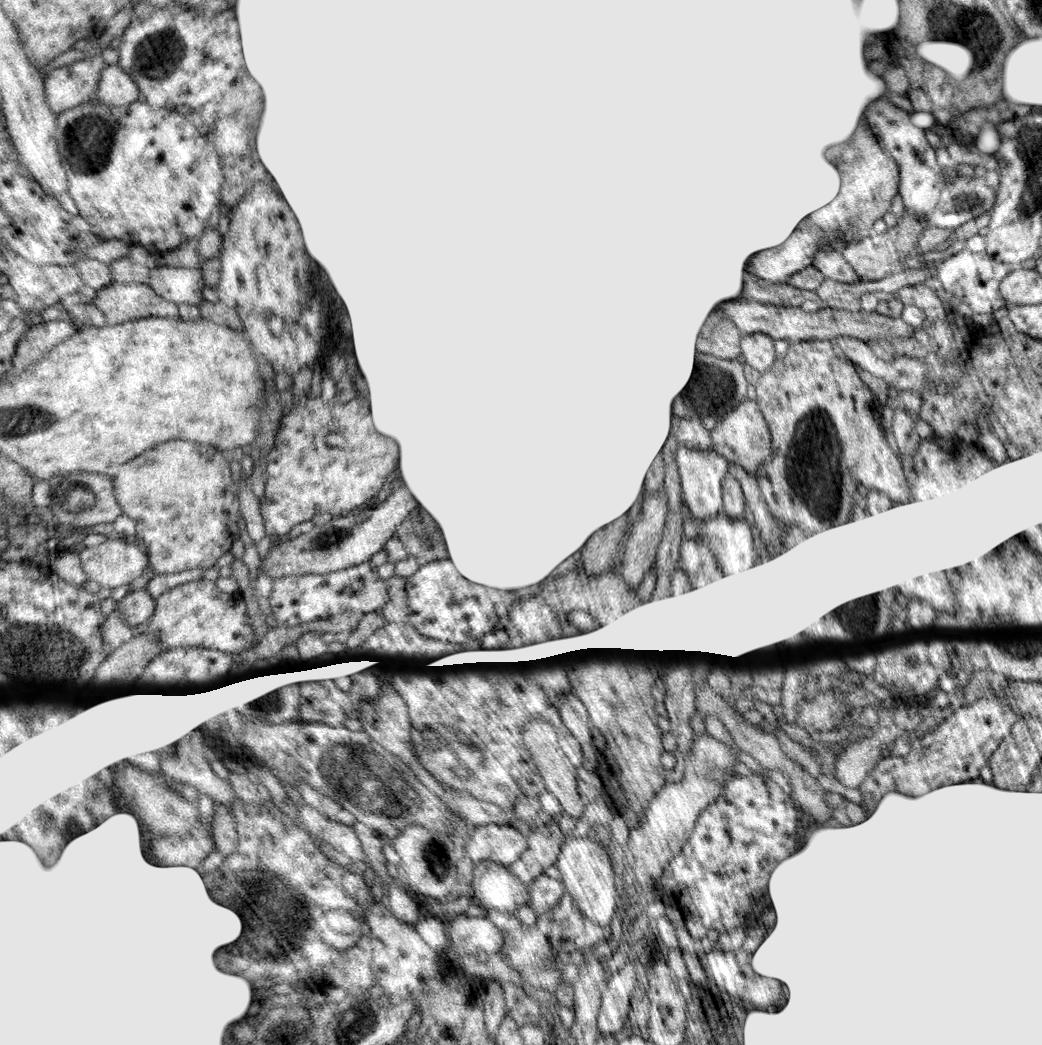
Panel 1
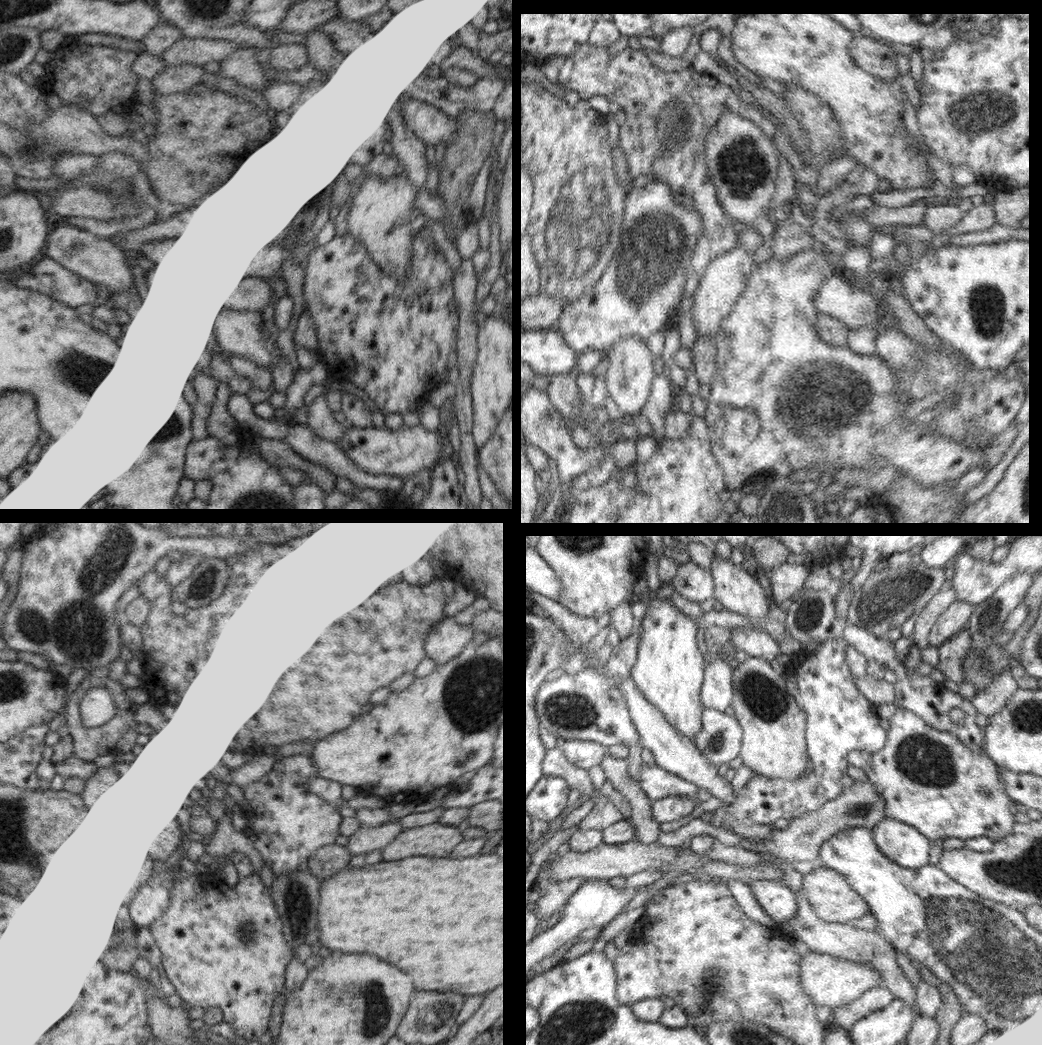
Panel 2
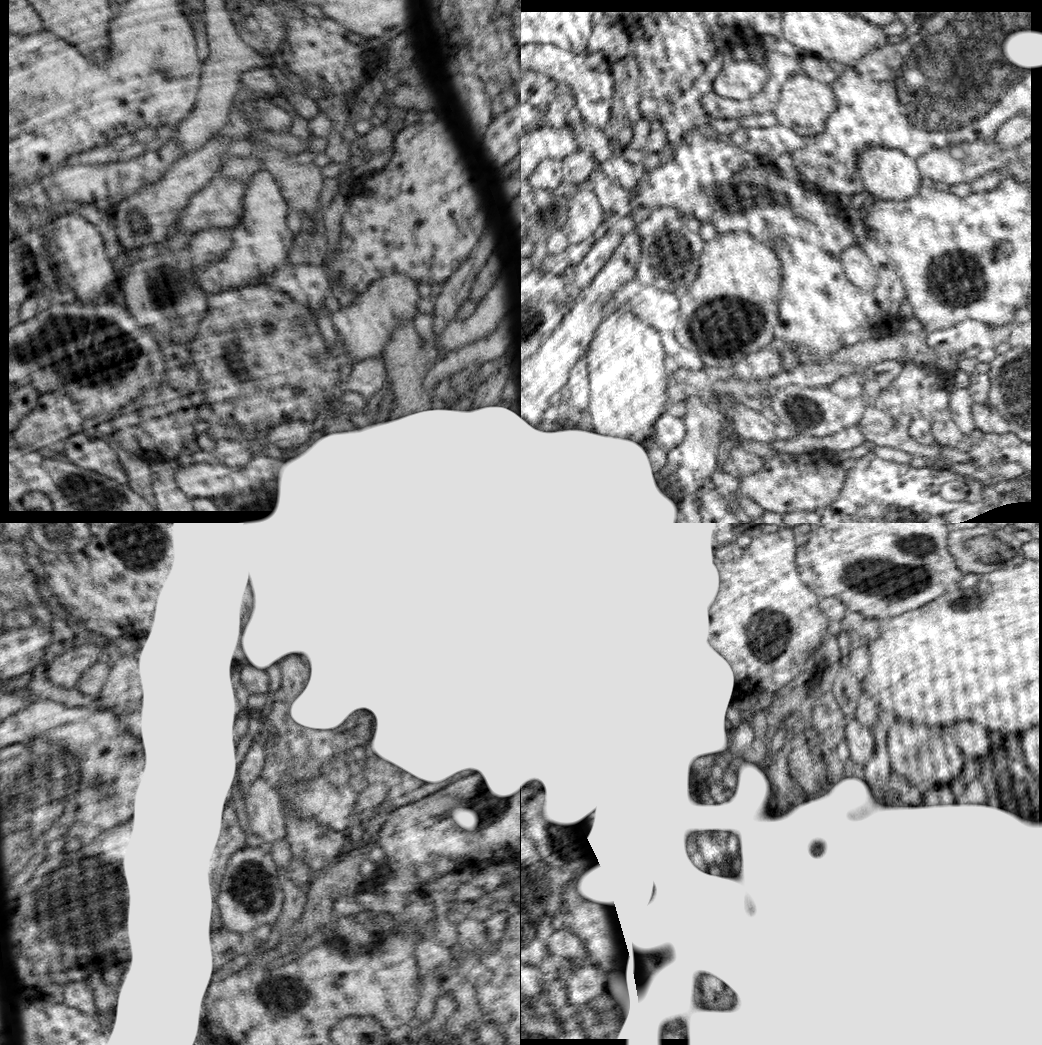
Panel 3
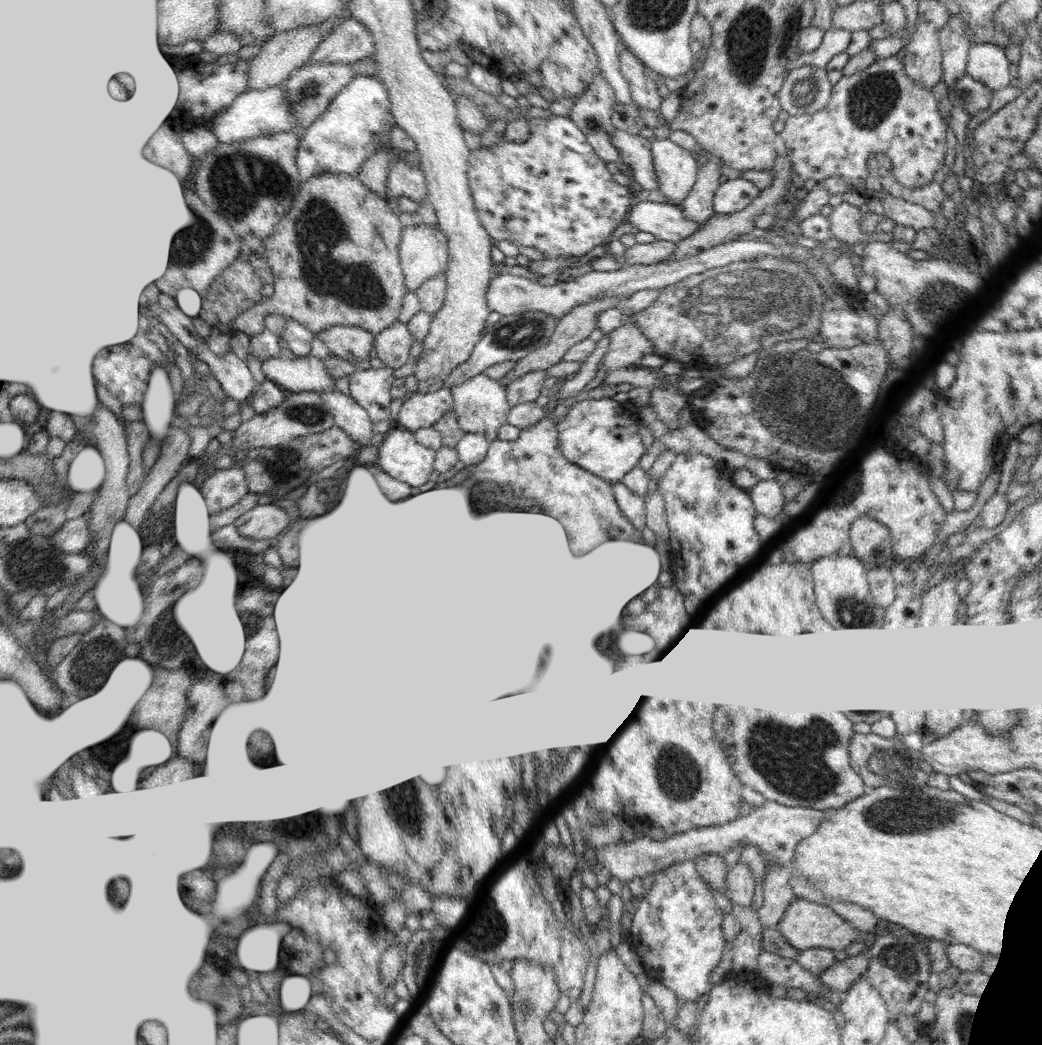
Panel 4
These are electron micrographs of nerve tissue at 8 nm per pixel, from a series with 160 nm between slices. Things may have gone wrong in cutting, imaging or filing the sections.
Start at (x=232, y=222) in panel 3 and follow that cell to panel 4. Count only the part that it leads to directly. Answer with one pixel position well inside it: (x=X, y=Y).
(x=258, y=112)

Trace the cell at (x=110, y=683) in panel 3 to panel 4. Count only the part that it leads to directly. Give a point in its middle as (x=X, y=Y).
(x=846, y=218)

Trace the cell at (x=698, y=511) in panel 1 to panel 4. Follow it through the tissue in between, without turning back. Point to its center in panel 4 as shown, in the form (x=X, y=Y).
(x=411, y=462)

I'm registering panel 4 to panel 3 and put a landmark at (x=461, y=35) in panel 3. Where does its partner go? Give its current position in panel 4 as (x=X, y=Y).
(x=725, y=99)

